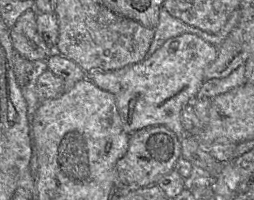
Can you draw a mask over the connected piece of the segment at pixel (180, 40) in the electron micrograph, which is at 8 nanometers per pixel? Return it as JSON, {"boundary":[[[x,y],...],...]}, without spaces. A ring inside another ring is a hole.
{"boundary":[[[184,33],[168,39],[152,55],[141,62],[113,71],[94,71],[87,73],[86,77],[101,90],[114,95],[122,126],[127,134],[130,135],[146,127],[162,125],[174,132],[180,140],[183,136],[191,136],[182,126],[181,112],[188,103],[195,100],[204,82],[204,71],[210,63],[216,60],[217,56],[218,47],[195,34]]]}

